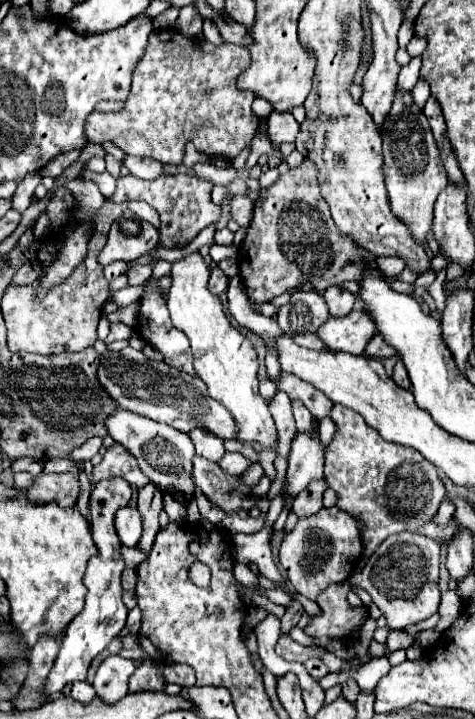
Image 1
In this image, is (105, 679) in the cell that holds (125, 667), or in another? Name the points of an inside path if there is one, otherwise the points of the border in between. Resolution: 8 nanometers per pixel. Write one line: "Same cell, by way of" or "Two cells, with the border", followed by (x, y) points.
Same cell, by way of (106, 666)

